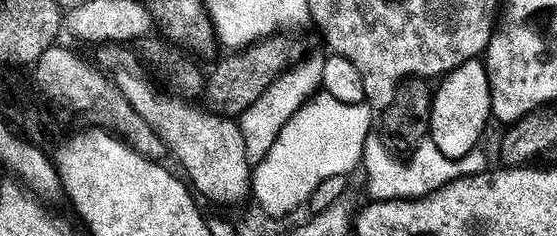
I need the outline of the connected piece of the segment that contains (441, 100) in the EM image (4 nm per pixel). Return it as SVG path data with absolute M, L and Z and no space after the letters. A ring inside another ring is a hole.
M478 60L465 63L441 79L442 87L433 95L433 106L430 109L429 136L440 148L444 156L455 160L466 160L475 153L472 144L480 144L476 140L480 128L488 128L484 118L478 116L478 104L488 107L490 94L490 78L484 78L484 71L478 68Z

